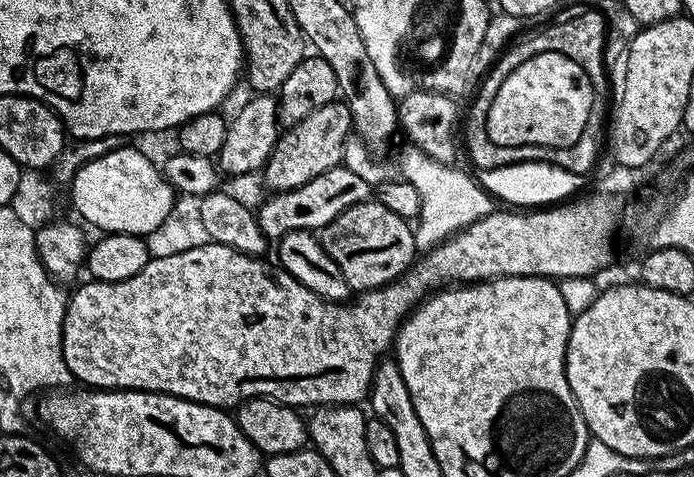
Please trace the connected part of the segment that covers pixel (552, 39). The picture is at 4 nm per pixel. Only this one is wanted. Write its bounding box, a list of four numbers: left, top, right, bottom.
[506,10,608,110]

